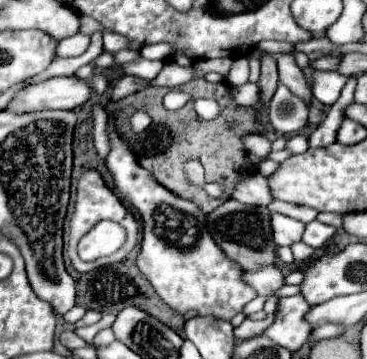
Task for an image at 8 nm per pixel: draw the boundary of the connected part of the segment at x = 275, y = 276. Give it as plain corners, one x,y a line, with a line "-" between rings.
264,265
262,269
250,269
250,271
242,271
242,279
254,287
254,291
258,295
272,295
276,289
280,289
284,285
284,275
280,273
280,269
276,265

